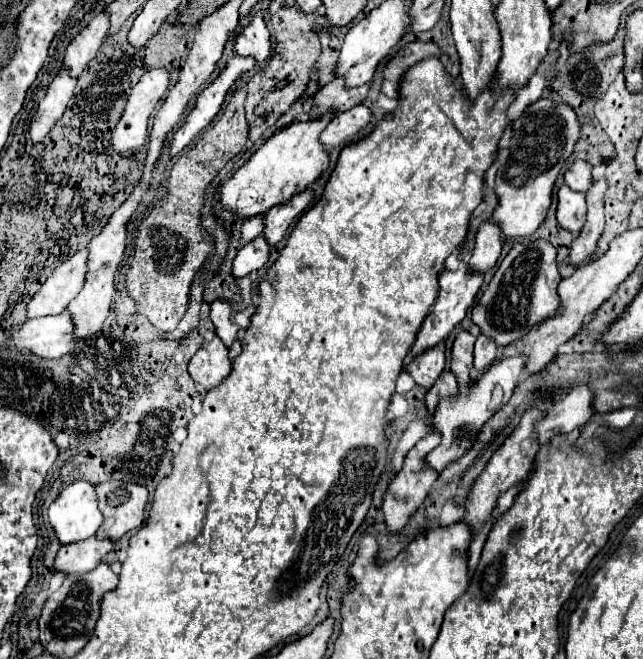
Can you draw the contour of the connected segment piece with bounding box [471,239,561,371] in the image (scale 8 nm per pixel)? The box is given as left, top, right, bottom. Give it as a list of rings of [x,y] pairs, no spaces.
[[[539,239],[539,241],[531,241],[529,245],[521,245],[521,243],[513,245],[513,249],[497,267],[479,303],[471,311],[473,323],[483,333],[477,337],[475,343],[473,367],[477,371],[487,369],[497,359],[497,345],[507,347],[513,341],[519,341],[525,333],[529,333],[533,325],[545,321],[547,317],[553,317],[559,305],[559,297],[557,297],[559,281],[561,275],[555,263],[555,247],[549,241]]]

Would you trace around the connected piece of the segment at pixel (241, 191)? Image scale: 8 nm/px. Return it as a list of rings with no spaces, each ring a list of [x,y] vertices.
[[[321,117],[319,121],[301,119],[289,127],[277,129],[269,141],[265,141],[255,155],[227,179],[219,189],[221,205],[235,213],[239,219],[265,215],[271,207],[289,201],[293,195],[305,191],[313,181],[327,169],[327,149],[319,143],[321,131],[331,119]]]

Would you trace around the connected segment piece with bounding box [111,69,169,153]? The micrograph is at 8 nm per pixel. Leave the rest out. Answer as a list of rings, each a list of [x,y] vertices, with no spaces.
[[[165,69],[147,71],[131,89],[125,111],[111,131],[113,151],[131,153],[145,145],[151,113],[157,109],[169,89],[169,73]]]

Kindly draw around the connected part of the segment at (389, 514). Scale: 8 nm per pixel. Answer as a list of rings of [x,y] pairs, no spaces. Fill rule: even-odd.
[[[429,433],[427,437],[423,437],[405,457],[403,469],[397,473],[395,481],[389,485],[389,491],[383,499],[383,513],[385,513],[385,523],[389,525],[391,531],[399,531],[405,527],[405,523],[409,521],[409,517],[415,513],[415,509],[423,503],[423,499],[427,497],[427,493],[433,487],[433,481],[437,479],[437,473],[431,471],[429,467],[425,467],[425,455],[435,449],[441,443],[441,435],[439,433]]]

